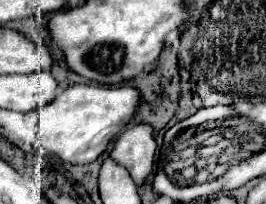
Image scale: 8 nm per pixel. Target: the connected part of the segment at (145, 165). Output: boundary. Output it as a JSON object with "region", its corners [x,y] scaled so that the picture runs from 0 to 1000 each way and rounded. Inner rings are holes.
{"region":[[[504,613],[444,672],[414,770],[444,809],[474,819],[489,868],[526,917],[579,848],[579,750],[586,691],[571,672],[571,632],[556,613]]]}

